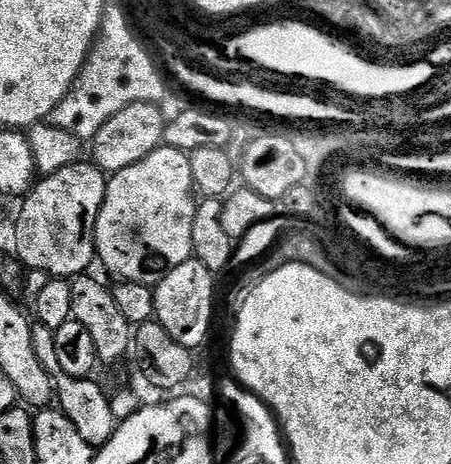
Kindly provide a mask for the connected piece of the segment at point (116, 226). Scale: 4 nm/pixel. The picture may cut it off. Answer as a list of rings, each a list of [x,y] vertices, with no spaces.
[[[163,144],[157,149],[153,149],[147,157],[140,159],[140,163],[132,163],[132,167],[124,167],[124,171],[113,174],[112,179],[107,180],[106,194],[104,195],[104,203],[100,207],[100,215],[96,219],[96,227],[94,228],[94,247],[96,250],[97,260],[102,261],[102,265],[111,273],[112,276],[118,277],[119,282],[130,281],[133,285],[149,285],[151,287],[163,281],[176,267],[180,267],[180,263],[191,260],[194,252],[194,244],[192,243],[192,219],[196,208],[196,190],[194,180],[192,179],[192,163],[190,162],[189,153],[173,149]]]

